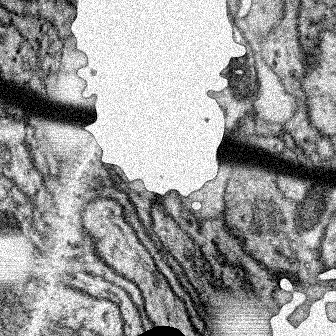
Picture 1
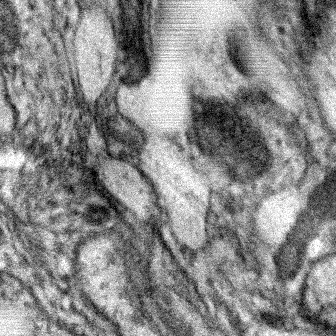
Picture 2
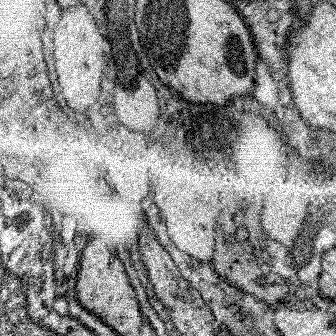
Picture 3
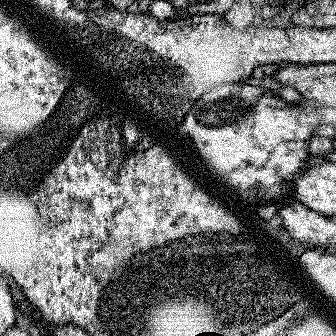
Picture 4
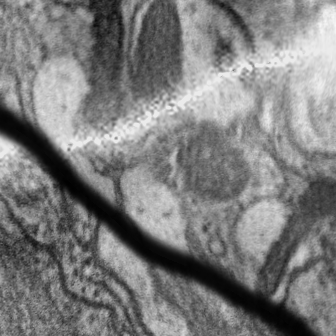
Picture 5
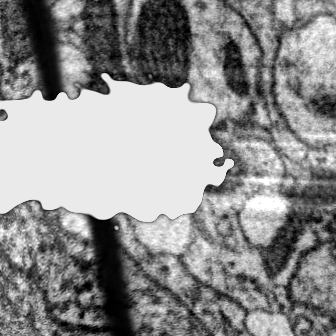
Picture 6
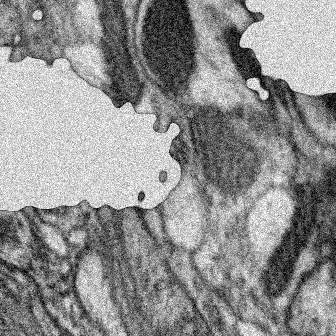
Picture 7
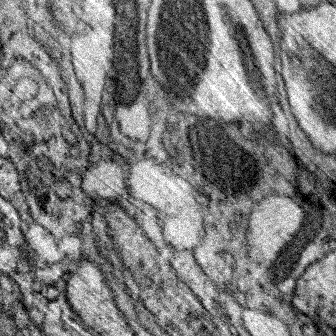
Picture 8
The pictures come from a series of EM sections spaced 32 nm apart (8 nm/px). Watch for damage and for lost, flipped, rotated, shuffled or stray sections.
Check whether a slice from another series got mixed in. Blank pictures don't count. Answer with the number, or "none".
4

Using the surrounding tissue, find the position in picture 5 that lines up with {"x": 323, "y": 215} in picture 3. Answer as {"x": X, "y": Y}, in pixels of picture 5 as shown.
{"x": 306, "y": 226}

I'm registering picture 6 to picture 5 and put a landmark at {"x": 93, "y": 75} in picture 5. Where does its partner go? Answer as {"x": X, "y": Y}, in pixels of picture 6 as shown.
{"x": 93, "y": 55}

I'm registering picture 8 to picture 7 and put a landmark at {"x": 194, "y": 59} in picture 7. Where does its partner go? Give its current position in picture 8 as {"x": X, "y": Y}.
{"x": 206, "y": 57}

